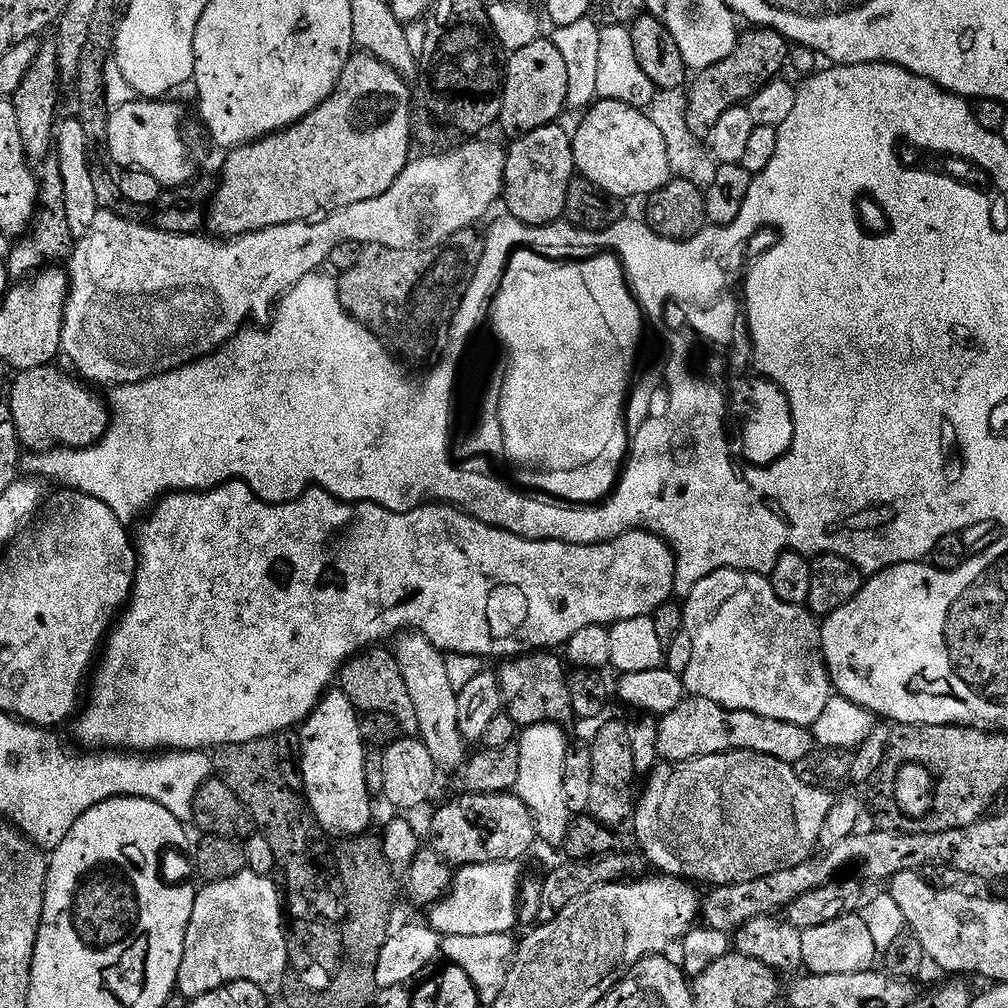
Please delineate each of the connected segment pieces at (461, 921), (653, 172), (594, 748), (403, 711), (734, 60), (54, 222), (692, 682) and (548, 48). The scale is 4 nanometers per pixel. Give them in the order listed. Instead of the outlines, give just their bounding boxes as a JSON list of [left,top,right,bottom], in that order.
[[427,862,521,936],[572,100,670,198],[589,720,637,829],[338,646,418,733],[686,26,790,141],[6,154,74,282],[682,568,834,729],[499,38,567,137]]

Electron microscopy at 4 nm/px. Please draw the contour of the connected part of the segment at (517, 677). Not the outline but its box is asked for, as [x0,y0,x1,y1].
[498,650,574,730]

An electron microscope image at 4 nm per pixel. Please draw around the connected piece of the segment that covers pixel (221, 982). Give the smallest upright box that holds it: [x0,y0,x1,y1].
[176,870,288,1001]

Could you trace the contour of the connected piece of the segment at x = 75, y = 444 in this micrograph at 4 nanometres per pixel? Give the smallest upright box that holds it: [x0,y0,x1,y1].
[6,366,110,453]

